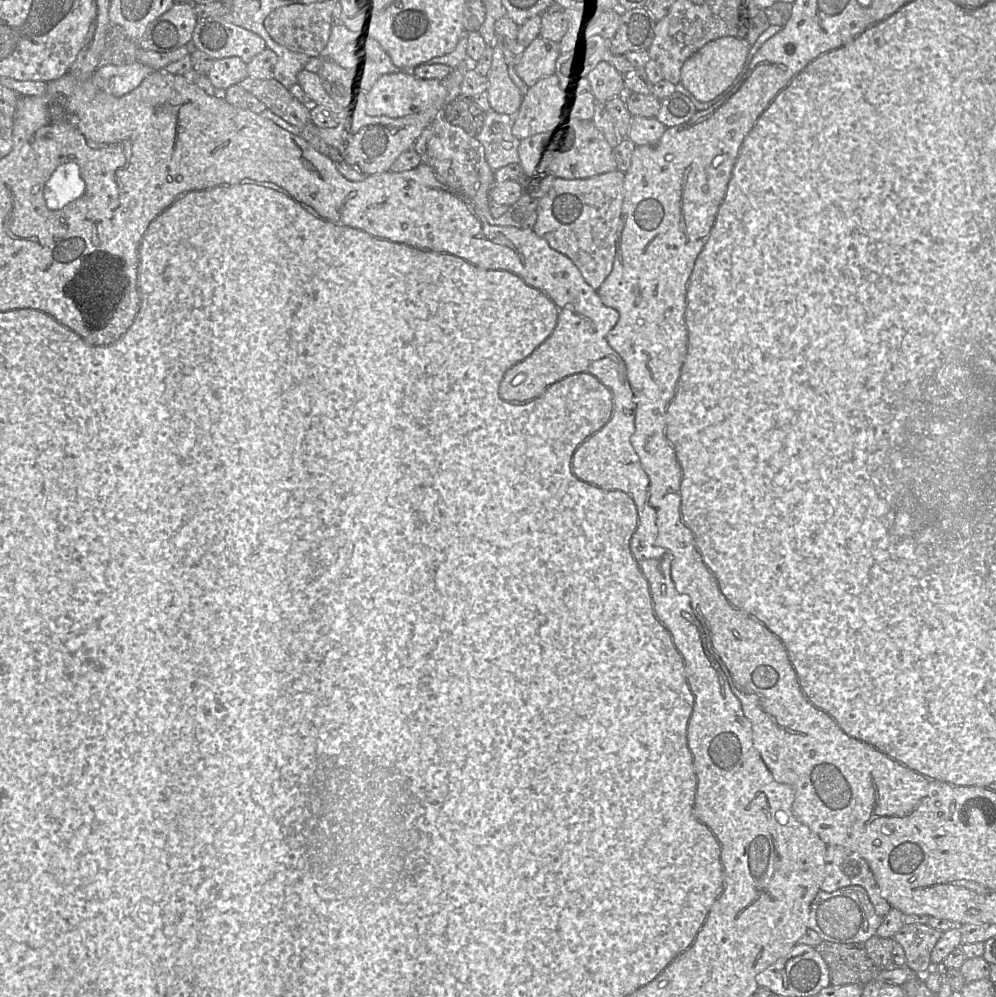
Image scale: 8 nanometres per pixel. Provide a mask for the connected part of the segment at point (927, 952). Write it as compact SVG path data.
M904 924L893 939L905 951L905 965L918 975L924 975L932 968L931 952L942 934L943 932L927 924Z

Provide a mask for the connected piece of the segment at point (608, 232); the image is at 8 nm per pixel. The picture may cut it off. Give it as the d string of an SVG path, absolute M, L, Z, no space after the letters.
M615 170L586 179L555 178L547 180L547 193L538 201L537 221L533 231L546 240L551 248L571 259L587 284L596 291L613 268L616 233L624 199L624 177L625 173Z

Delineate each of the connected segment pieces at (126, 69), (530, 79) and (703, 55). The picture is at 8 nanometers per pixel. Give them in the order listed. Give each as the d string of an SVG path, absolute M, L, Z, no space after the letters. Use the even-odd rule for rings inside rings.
M135 61L126 65L100 65L91 75L95 86L113 96L123 96L135 89L154 70Z
M538 36L524 50L514 66L517 75L531 87L540 79L555 73L559 45Z
M726 36L712 40L684 62L680 83L699 102L716 105L730 94L742 77L748 53L749 47L742 38Z

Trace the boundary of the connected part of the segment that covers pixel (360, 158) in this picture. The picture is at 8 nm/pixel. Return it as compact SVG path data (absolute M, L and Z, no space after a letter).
M355 85L355 95L346 104L337 105L338 124L319 128L318 135L339 151L346 162L356 165L366 176L390 171L391 165L403 152L410 150L423 130L440 117L441 109L400 117L372 116L365 111L366 93Z

